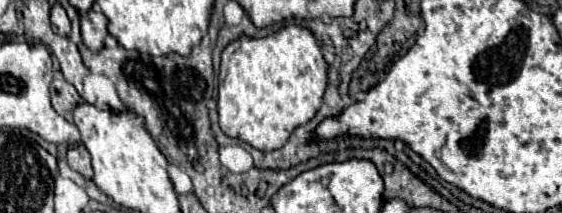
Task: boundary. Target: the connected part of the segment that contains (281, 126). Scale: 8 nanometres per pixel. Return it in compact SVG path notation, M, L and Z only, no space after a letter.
M295 23L281 27L279 31L267 37L249 37L241 35L231 41L221 53L221 71L219 71L219 125L229 137L237 137L259 151L281 149L293 129L303 123L309 123L319 107L323 105L323 93L327 89L327 63L323 51L313 31Z

